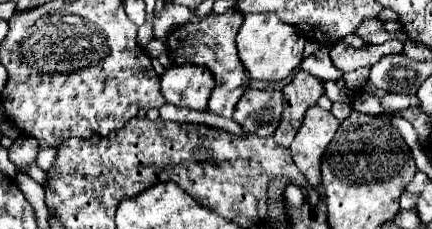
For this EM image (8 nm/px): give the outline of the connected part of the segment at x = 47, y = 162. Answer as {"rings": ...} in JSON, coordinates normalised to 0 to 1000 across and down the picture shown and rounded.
{"rings":[[[116,638],[116,655],[93,655],[93,672],[83,690],[83,725],[97,742],[116,742],[116,725],[125,725],[125,707],[130,707],[130,681],[134,681],[134,646],[125,646],[125,638]]]}

